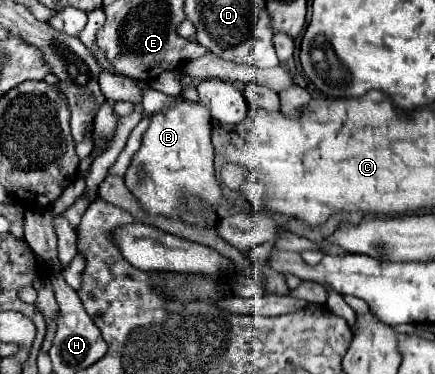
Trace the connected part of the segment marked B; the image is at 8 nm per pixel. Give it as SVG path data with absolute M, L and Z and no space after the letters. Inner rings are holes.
M181 99L167 107L167 111L157 111L149 117L149 127L143 133L141 149L135 153L131 167L125 173L125 185L127 189L139 199L141 207L149 215L163 215L163 217L179 217L179 207L183 205L183 195L197 195L201 203L207 209L215 209L217 201L221 199L221 189L215 179L213 169L213 145L211 145L211 129L213 119L211 111L201 103L191 103L187 99Z

